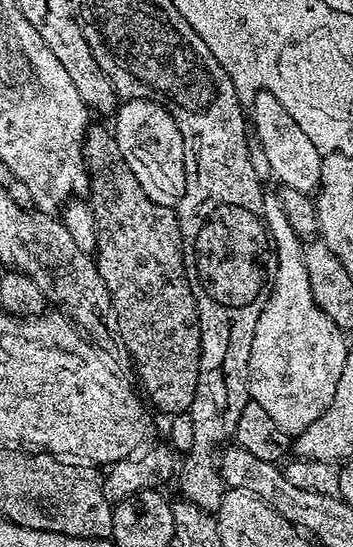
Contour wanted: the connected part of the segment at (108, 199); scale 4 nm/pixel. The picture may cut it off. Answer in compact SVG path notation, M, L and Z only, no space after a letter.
M94 122L87 127L82 153L86 156L86 171L90 174L88 200L94 209L98 227L98 273L100 278L104 278L104 286L108 286L110 291L118 329L126 350L130 353L132 368L138 371L138 380L143 388L141 391L144 396L146 391L145 399L151 405L154 403L162 412L189 413L196 398L202 331L198 325L196 298L190 289L177 211L152 202L152 198L144 194L136 174L132 174L128 162L124 162L124 154L120 154L120 146L114 141L113 131L107 125L105 128Z

